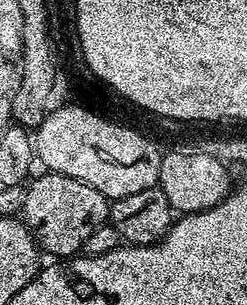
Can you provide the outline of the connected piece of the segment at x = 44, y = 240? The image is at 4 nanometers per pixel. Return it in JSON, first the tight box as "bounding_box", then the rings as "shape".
{"bounding_box":[21,173,109,257],"shape":[[[54,173],[36,174],[26,184],[25,203],[21,212],[23,224],[35,236],[35,242],[51,257],[75,257],[82,252],[85,241],[93,229],[109,219],[109,200],[93,185]]]}

